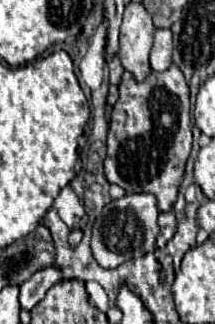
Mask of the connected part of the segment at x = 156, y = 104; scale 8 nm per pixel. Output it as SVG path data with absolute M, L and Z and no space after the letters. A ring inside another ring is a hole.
M176 64L164 72L150 70L142 82L136 82L130 72L124 72L120 82L120 98L110 114L110 132L104 160L106 180L110 184L122 186L126 192L154 194L158 198L160 212L168 212L176 202L192 146L188 108L188 84Z

